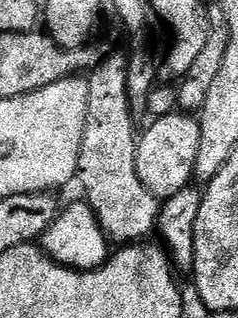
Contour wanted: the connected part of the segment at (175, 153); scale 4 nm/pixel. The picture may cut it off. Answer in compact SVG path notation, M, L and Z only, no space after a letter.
M193 114L162 115L146 132L141 132L136 149L136 173L155 199L176 197L180 189L191 186L196 153L200 153L200 122Z

